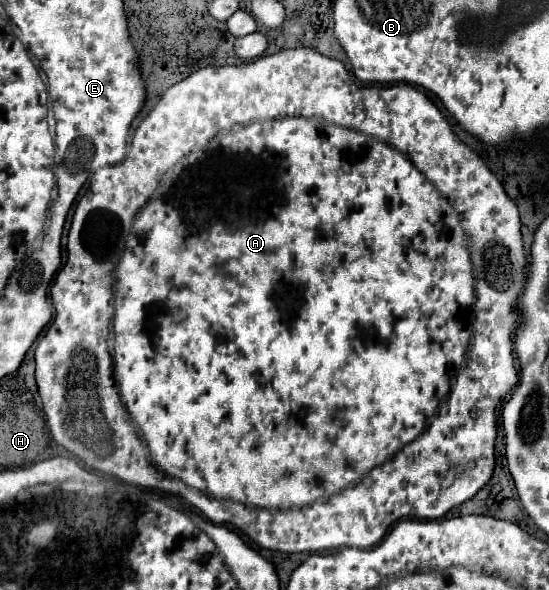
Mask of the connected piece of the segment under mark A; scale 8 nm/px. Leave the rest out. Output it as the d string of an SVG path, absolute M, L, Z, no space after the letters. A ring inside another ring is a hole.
M293 48L293 50L281 50L273 56L257 58L251 64L199 68L189 78L173 84L157 102L157 106L151 110L151 114L139 124L131 142L131 152L127 152L125 162L109 168L101 168L91 176L89 190L83 194L73 214L69 244L67 244L67 262L63 264L63 268L55 278L55 284L51 286L55 318L49 324L45 336L41 338L35 350L35 362L37 362L35 376L37 376L39 396L43 400L43 410L49 422L51 436L59 446L67 450L69 453L67 458L77 460L83 468L97 474L99 476L97 480L119 479L143 488L157 488L157 490L181 494L185 500L197 506L211 522L231 524L243 530L257 546L267 550L323 552L323 550L339 550L349 546L369 548L369 546L375 546L387 534L393 522L405 516L435 520L447 514L453 506L459 506L465 500L473 498L487 484L495 468L495 454L493 454L497 438L495 409L501 396L505 398L509 390L513 390L517 384L517 370L515 370L515 358L513 358L513 332L517 328L519 316L515 312L515 304L525 284L525 274L523 274L525 254L523 254L521 222L519 222L517 206L505 194L497 176L491 174L491 170L483 164L479 154L473 152L469 146L465 146L453 134L445 116L423 92L419 92L409 84L357 86L355 82L357 80L347 72L343 62L321 56L311 48ZM173 167L175 171L173 182L179 182L179 186L175 186L175 202L179 206L181 220L177 216L171 218L171 204L165 204L155 198L149 200L155 188L159 186L161 176L167 170L171 168L173 170ZM131 228L139 238L133 250L125 248L123 244L127 242ZM473 272L477 278L475 320L473 320ZM97 340L99 340L99 352L97 356L93 356L91 348L97 344ZM79 352L85 352L91 356L91 364L83 364L83 368L87 368L83 374L69 372L69 366L73 366L73 358Z

